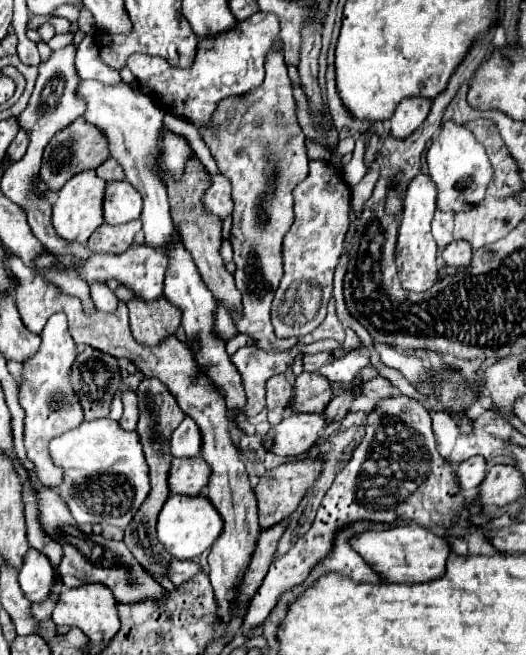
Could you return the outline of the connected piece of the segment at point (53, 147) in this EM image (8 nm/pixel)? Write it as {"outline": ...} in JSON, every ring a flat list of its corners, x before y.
{"outline":[[78,117,70,127,58,131,54,135,54,139,48,143,48,147,44,149,44,157,42,157,42,169,40,169,40,177,44,181,44,185,52,191,58,193,60,187,74,177,80,171,86,169,96,169,104,159,108,157,108,141,106,137,90,123,86,123,82,117]]}

